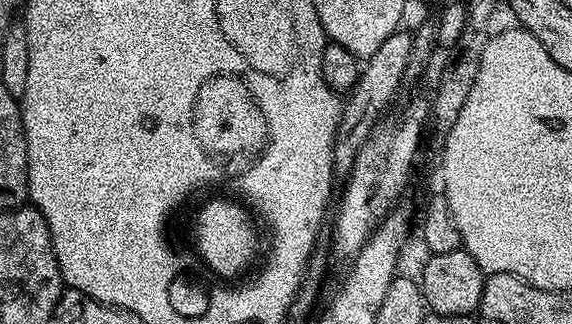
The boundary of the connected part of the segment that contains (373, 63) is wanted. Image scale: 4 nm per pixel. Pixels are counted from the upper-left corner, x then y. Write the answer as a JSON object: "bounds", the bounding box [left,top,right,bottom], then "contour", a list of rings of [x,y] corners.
{"bounds":[333,29,412,176],"contour":[[[399,29],[391,33],[391,37],[387,37],[387,41],[383,41],[383,45],[379,45],[379,49],[375,49],[375,53],[371,53],[369,59],[364,60],[361,75],[344,100],[341,120],[335,133],[333,169],[338,176],[348,176],[359,149],[369,139],[369,134],[382,118],[381,110],[392,101],[393,94],[400,89],[401,83],[406,82],[407,57],[411,57],[412,44],[412,34],[408,30],[405,32],[405,29]]]}

